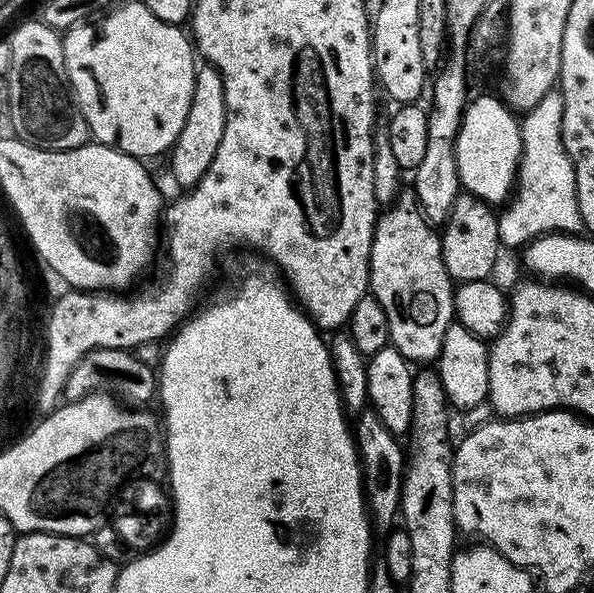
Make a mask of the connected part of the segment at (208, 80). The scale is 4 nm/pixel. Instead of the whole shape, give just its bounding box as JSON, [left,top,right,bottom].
[168,66,225,189]

